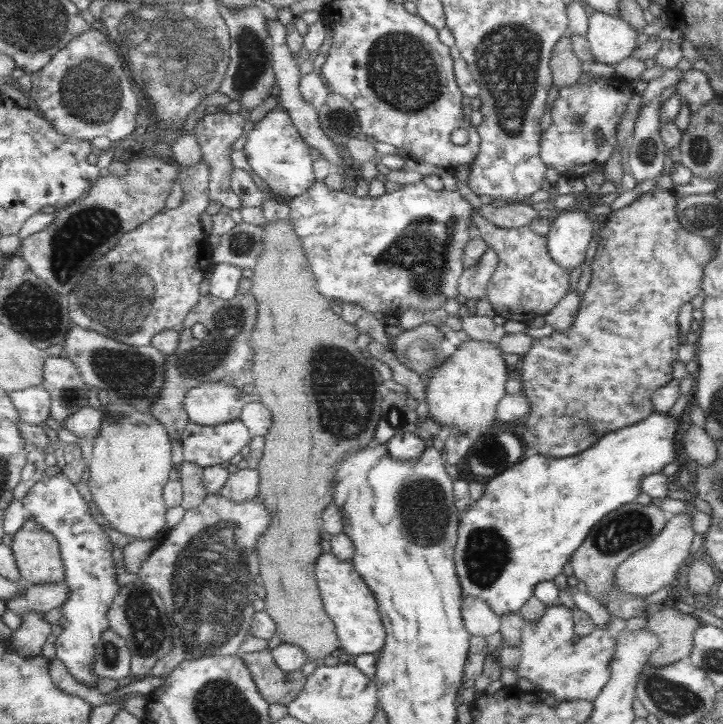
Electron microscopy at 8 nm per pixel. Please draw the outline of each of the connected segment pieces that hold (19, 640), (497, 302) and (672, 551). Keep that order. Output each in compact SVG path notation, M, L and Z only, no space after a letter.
M31 611L24 614L18 629L11 638L13 650L23 658L41 656L47 638L51 636L51 624L45 620L45 613Z
M477 214L474 223L479 236L494 248L500 261L487 287L487 296L495 314L505 320L531 320L547 314L564 297L569 286L569 270L557 266L548 253L546 238L537 235L528 226L505 228L494 225Z
M677 514L673 516L668 516L668 521L663 525L663 528L651 539L651 542L649 545L644 546L643 548L640 548L639 550L636 550L635 553L631 553L629 557L625 558L624 561L621 561L614 572L614 586L616 586L616 592L625 592L626 594L632 594L632 596L649 596L650 594L653 594L653 592L659 590L660 588L663 588L663 586L667 586L667 584L670 584L672 580L676 577L677 574L680 573L680 571L683 570L683 567L686 565L688 559L687 559L687 551L688 556L691 554L689 552L689 545L691 544L691 538L693 538L693 529L691 528L691 520L693 516L692 514Z

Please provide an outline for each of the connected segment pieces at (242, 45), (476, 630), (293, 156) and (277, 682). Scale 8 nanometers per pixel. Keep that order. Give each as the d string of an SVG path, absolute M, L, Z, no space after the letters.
M220 4L220 13L230 31L232 61L229 63L228 72L225 73L219 91L232 100L240 100L241 107L253 110L271 96L271 88L276 84L274 60L271 54L273 40L269 33L269 20L255 4L241 9L229 8Z
M479 597L464 599L462 614L467 630L472 636L493 636L501 630L501 619L492 606Z
M288 111L268 112L255 122L246 136L243 151L253 173L266 183L269 195L278 200L301 196L316 183L311 147L301 138Z
M272 650L243 653L240 658L248 663L260 693L271 704L282 704L288 707L305 688L308 678L302 669L295 672L285 672L275 662Z

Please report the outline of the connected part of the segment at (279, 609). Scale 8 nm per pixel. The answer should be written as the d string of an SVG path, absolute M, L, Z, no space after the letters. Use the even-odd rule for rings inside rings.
M288 216L283 220L266 221L266 224L263 224L262 227L264 228L264 253L261 256L261 268L254 270L253 276L251 277L253 281L252 293L258 300L259 310L257 334L253 334L252 342L257 354L254 358L255 364L253 371L256 378L253 384L258 390L260 402L265 404L267 409L271 410L273 416L273 426L269 434L265 437L266 448L258 468L260 471L260 493L258 496L265 500L265 505L269 507L269 511L273 511L273 523L269 525L269 528L264 532L264 536L260 538L256 549L260 558L260 581L266 590L264 610L276 622L277 635L281 638L282 642L299 646L308 655L308 662L311 662L330 656L334 650L341 650L341 641L337 634L336 622L333 622L333 619L328 615L328 611L325 610L324 598L322 597L316 575L316 564L318 563L318 558L323 554L323 551L321 551L321 541L323 540L321 534L324 532L323 514L327 507L336 502L336 468L340 465L340 462L344 461L344 458L348 457L349 453L357 452L357 450L365 450L365 448L373 448L376 445L375 434L379 421L381 420L384 400L383 385L385 382L381 380L381 374L373 368L371 360L363 356L363 352L357 346L357 342L355 342L359 338L359 327L356 324L347 322L342 317L339 306L320 293L316 281L316 274L313 274L311 262L309 262L308 255L305 254L303 242L301 242L300 235L296 233L292 219Z

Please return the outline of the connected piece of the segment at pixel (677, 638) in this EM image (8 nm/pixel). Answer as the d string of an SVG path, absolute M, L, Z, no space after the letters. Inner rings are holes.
M675 607L651 613L644 626L658 641L657 649L649 653L646 662L653 666L665 666L689 658L692 634L699 625L696 615L680 612Z

